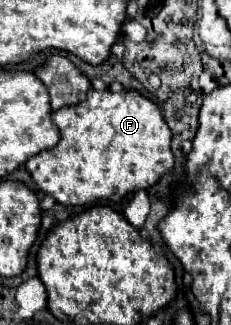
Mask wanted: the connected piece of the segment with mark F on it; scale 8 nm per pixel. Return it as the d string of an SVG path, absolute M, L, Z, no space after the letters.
M90 88L86 100L68 108L54 110L52 120L60 130L60 142L28 158L26 170L44 194L54 196L54 200L64 206L82 206L98 200L120 202L128 192L156 184L160 176L174 166L174 156L170 152L172 132L164 122L160 108L136 90L100 92Z

